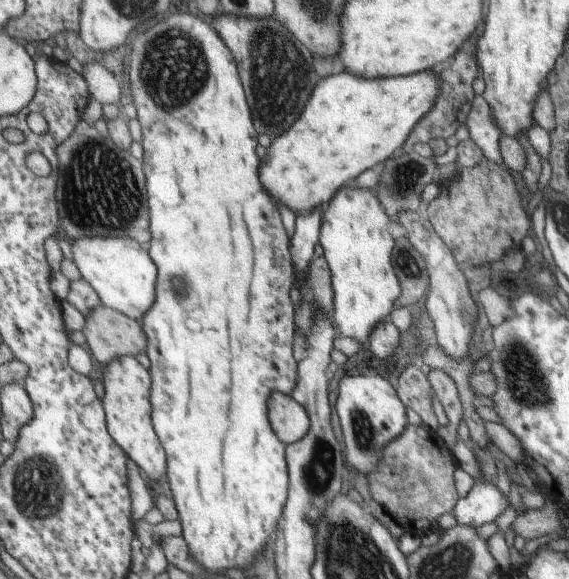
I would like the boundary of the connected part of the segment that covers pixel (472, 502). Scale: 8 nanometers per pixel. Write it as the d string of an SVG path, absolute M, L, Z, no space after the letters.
M494 481L474 482L465 497L456 500L450 511L456 524L478 528L489 523L507 508L505 496L499 492Z

